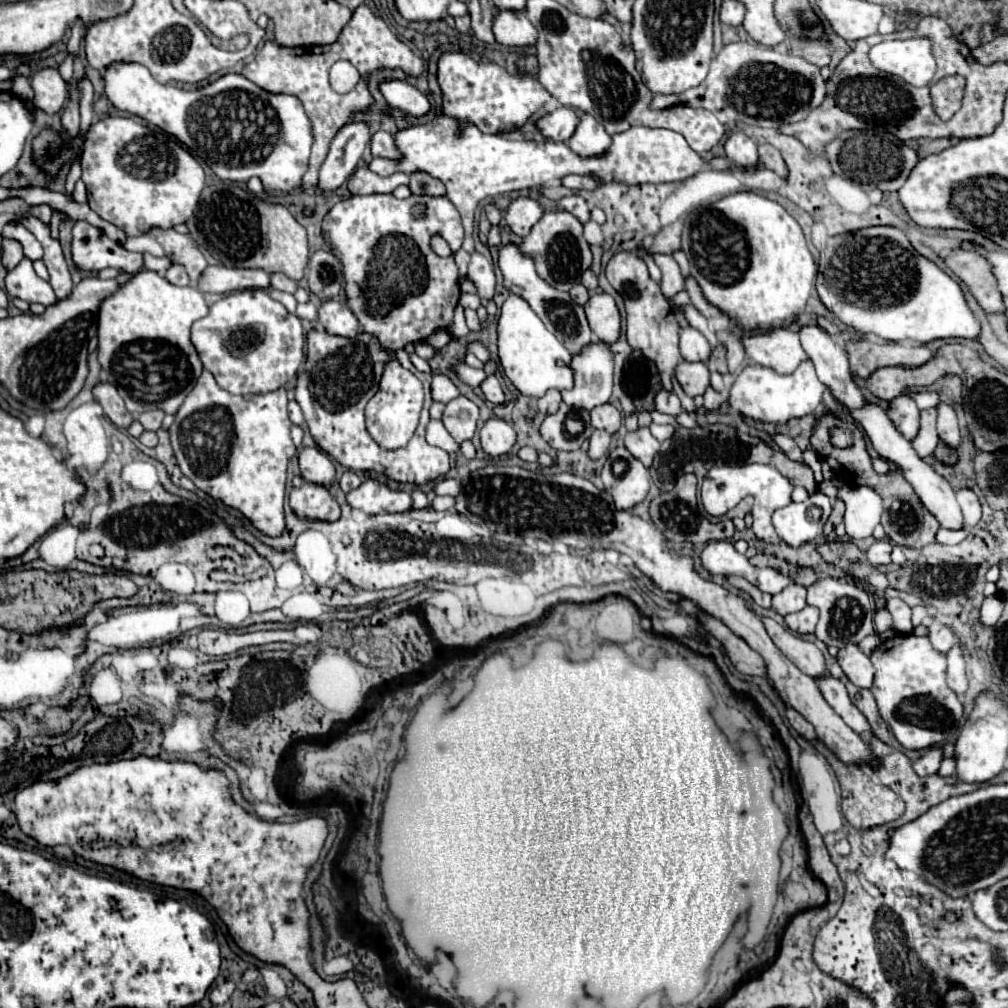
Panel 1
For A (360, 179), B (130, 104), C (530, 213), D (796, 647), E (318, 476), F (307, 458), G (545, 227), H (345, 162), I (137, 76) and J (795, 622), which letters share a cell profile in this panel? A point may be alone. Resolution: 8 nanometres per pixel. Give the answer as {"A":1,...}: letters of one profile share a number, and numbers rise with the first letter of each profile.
{"A":1,"B":2,"C":3,"D":4,"E":5,"F":5,"G":6,"H":7,"I":2,"J":8}

